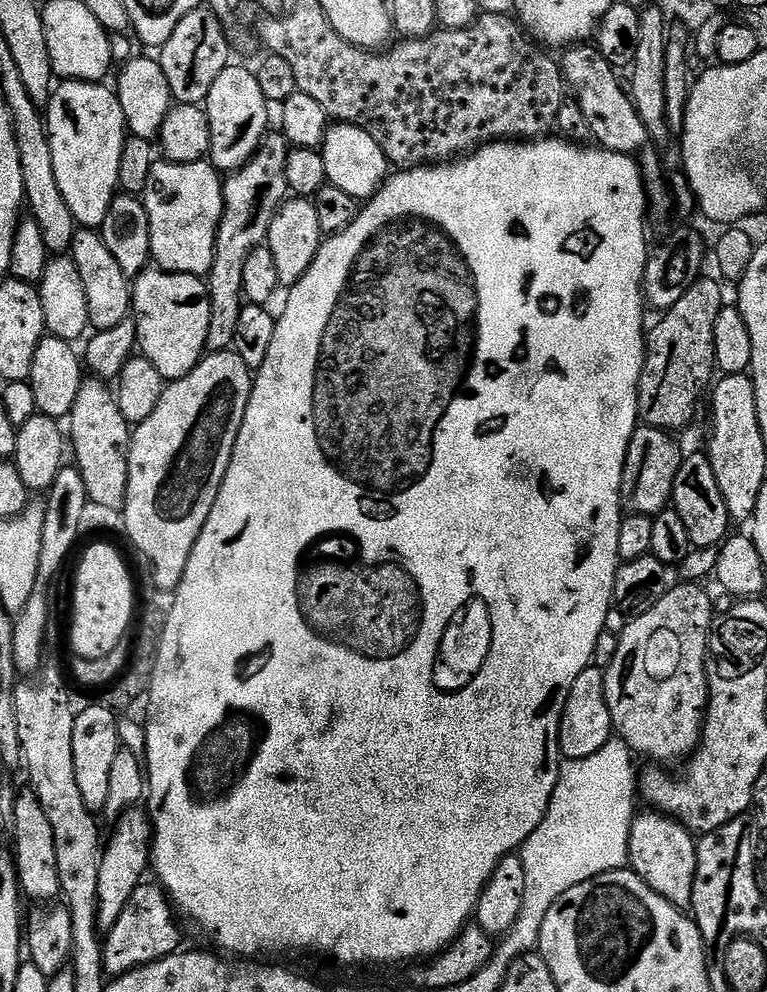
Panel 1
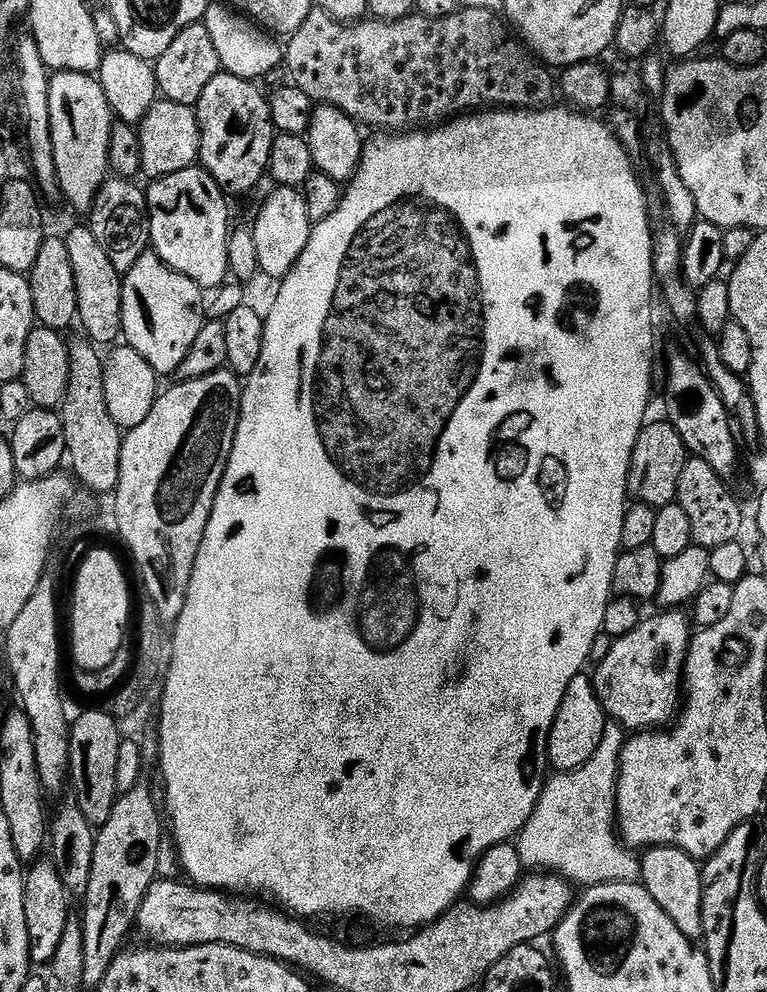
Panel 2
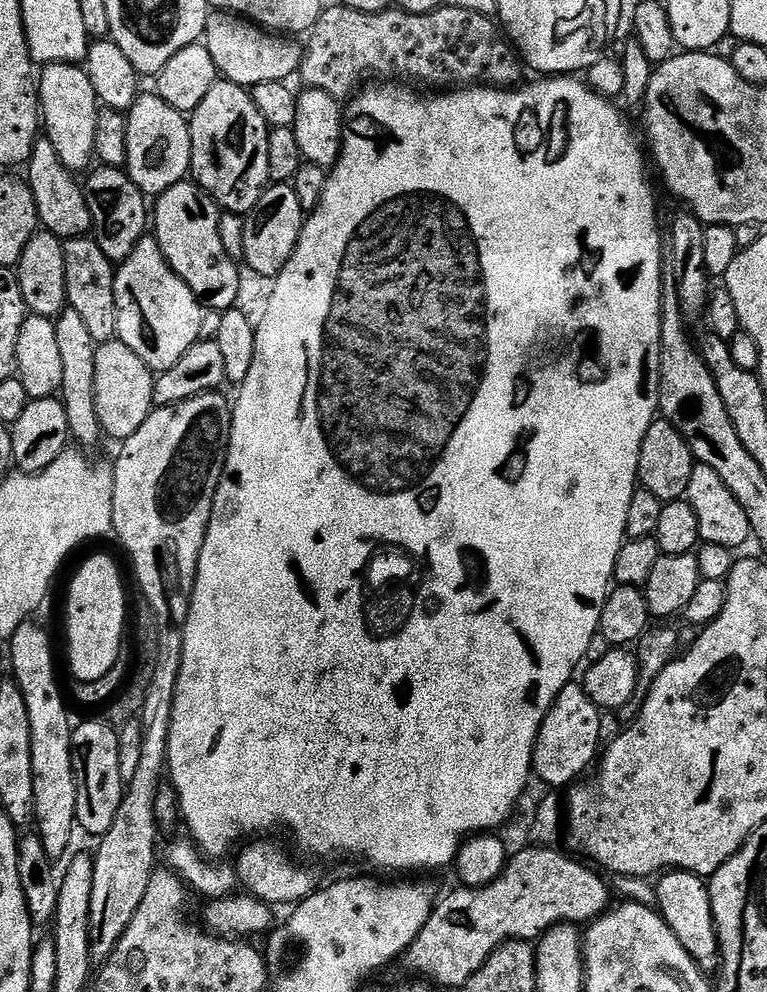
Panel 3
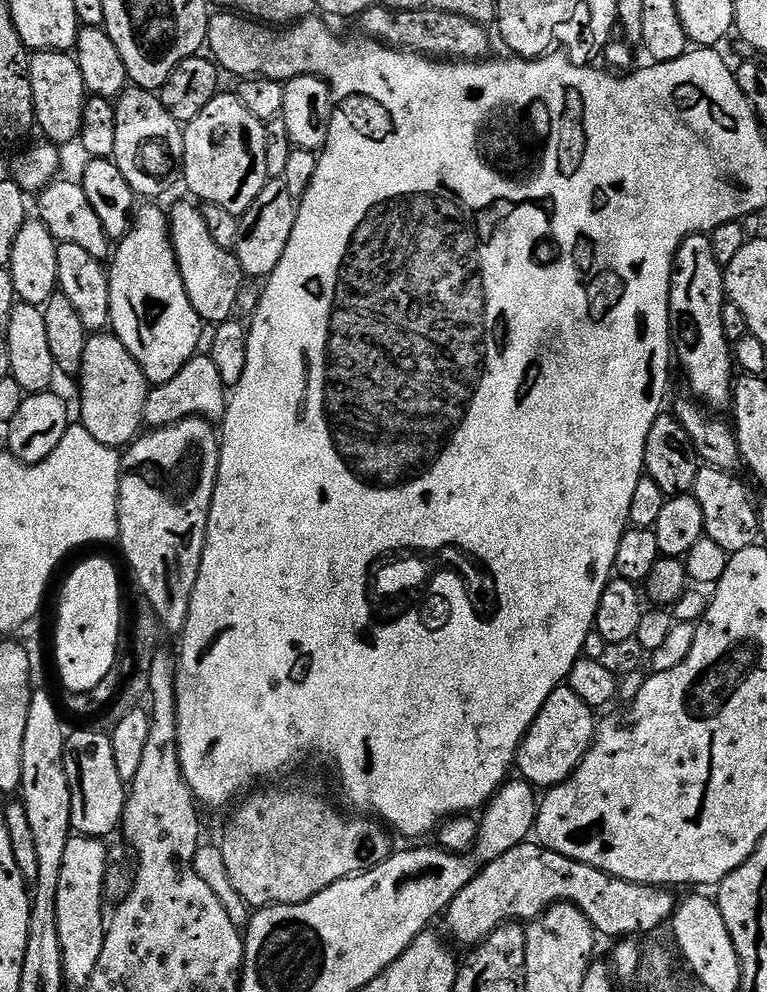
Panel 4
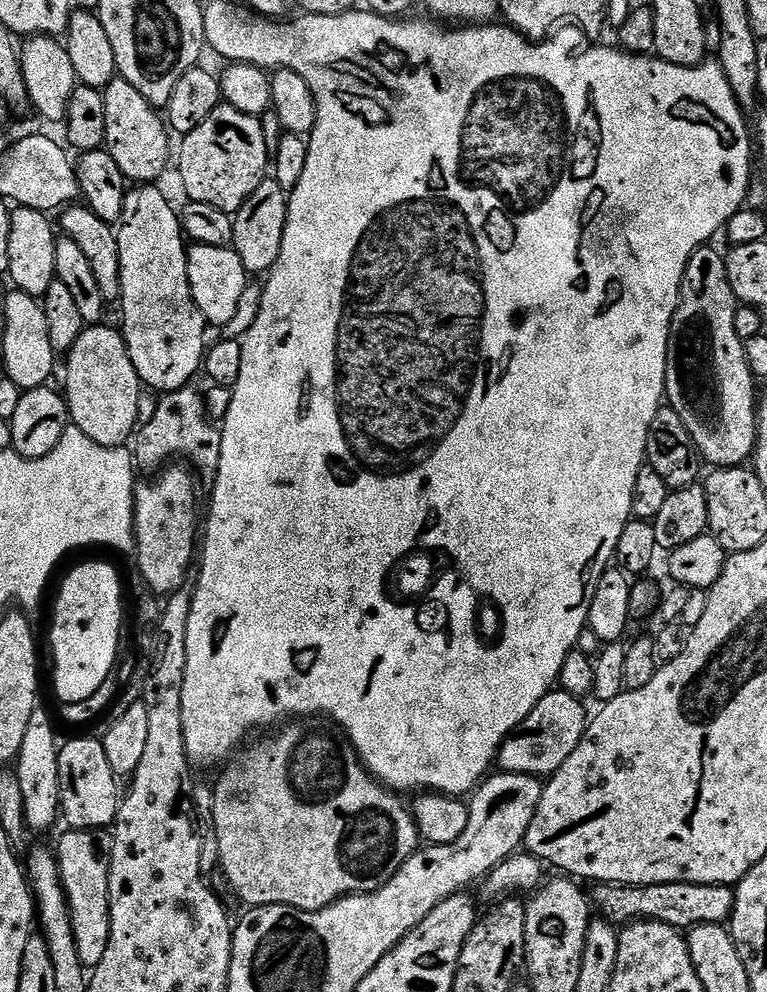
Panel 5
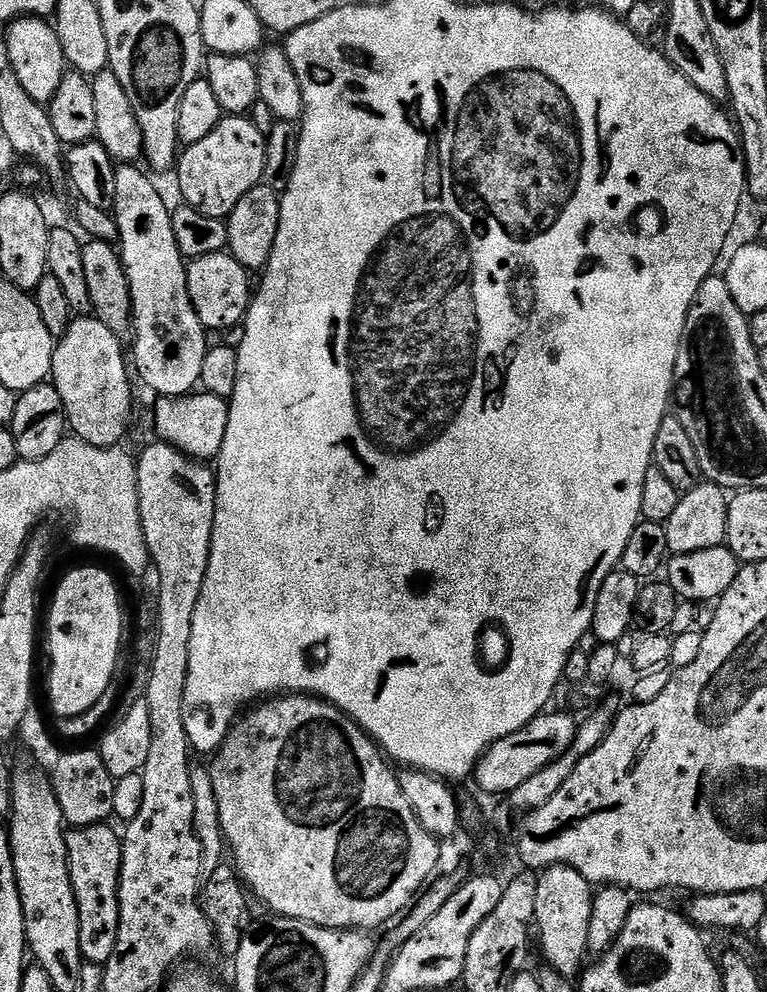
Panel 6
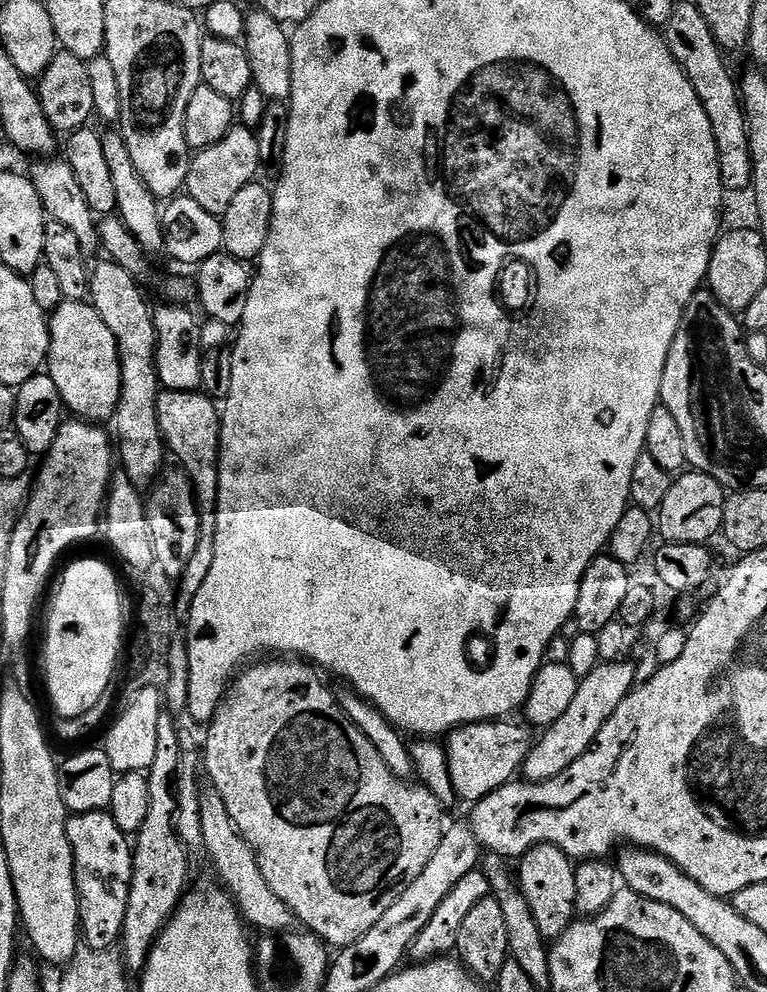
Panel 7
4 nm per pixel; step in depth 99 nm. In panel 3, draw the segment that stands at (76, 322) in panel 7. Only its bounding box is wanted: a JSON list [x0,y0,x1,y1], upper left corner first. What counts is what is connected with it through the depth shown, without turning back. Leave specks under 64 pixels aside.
[94,338,155,442]

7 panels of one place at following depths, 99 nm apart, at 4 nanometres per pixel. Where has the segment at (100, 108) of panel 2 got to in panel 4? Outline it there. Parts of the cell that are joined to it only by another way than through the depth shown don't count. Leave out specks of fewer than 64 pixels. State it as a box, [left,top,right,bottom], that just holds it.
[28,52,86,146]

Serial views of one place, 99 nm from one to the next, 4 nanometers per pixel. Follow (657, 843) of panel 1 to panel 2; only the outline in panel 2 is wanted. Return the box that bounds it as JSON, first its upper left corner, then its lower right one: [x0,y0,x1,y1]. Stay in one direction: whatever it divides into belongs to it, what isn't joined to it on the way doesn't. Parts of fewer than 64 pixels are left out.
[640,846,704,942]

